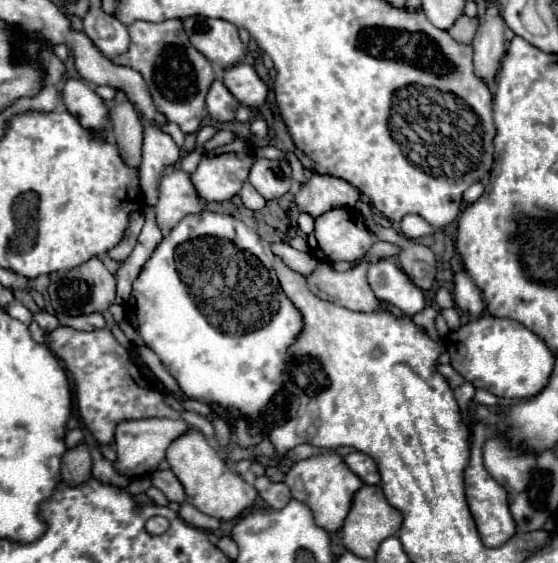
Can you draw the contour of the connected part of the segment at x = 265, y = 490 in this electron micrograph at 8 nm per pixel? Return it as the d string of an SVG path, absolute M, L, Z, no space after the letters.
M266 475L254 477L252 479L252 485L258 489L260 497L266 501L266 505L270 509L282 509L292 499L286 483L274 483Z

